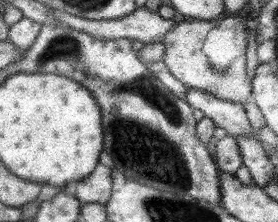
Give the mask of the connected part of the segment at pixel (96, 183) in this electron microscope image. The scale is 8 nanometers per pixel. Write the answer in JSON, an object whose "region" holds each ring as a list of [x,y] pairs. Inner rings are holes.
{"region":[[[101,162],[95,170],[77,182],[75,197],[81,203],[97,203],[105,206],[111,198],[113,188],[113,172],[105,168]]]}

